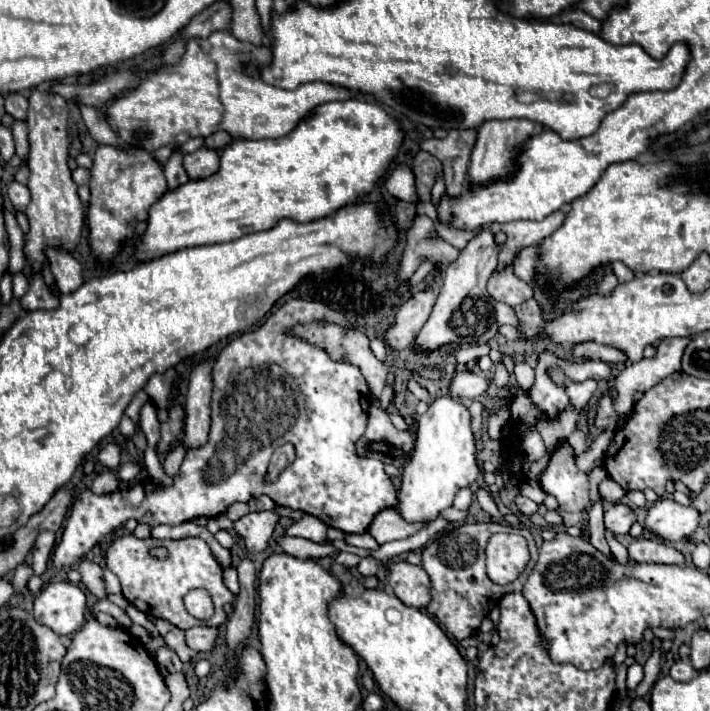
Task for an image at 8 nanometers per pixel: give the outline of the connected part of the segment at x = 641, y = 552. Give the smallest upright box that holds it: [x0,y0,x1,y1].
[629,538,685,564]

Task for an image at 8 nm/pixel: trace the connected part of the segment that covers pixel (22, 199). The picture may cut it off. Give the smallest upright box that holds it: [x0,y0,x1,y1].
[7,180,31,212]

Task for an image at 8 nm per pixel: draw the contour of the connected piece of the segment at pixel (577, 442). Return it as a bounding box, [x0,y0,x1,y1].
[567,430,587,454]

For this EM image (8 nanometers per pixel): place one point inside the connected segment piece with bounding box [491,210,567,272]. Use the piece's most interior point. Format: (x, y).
(519, 234)

